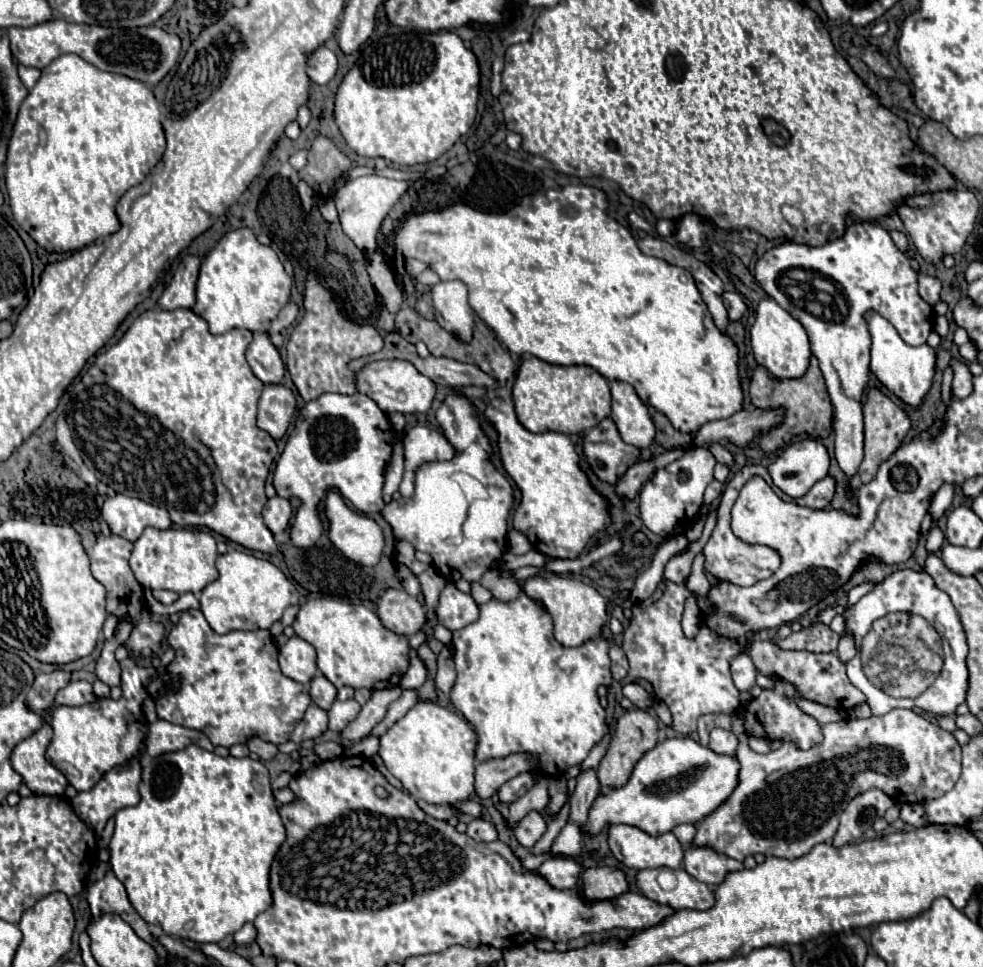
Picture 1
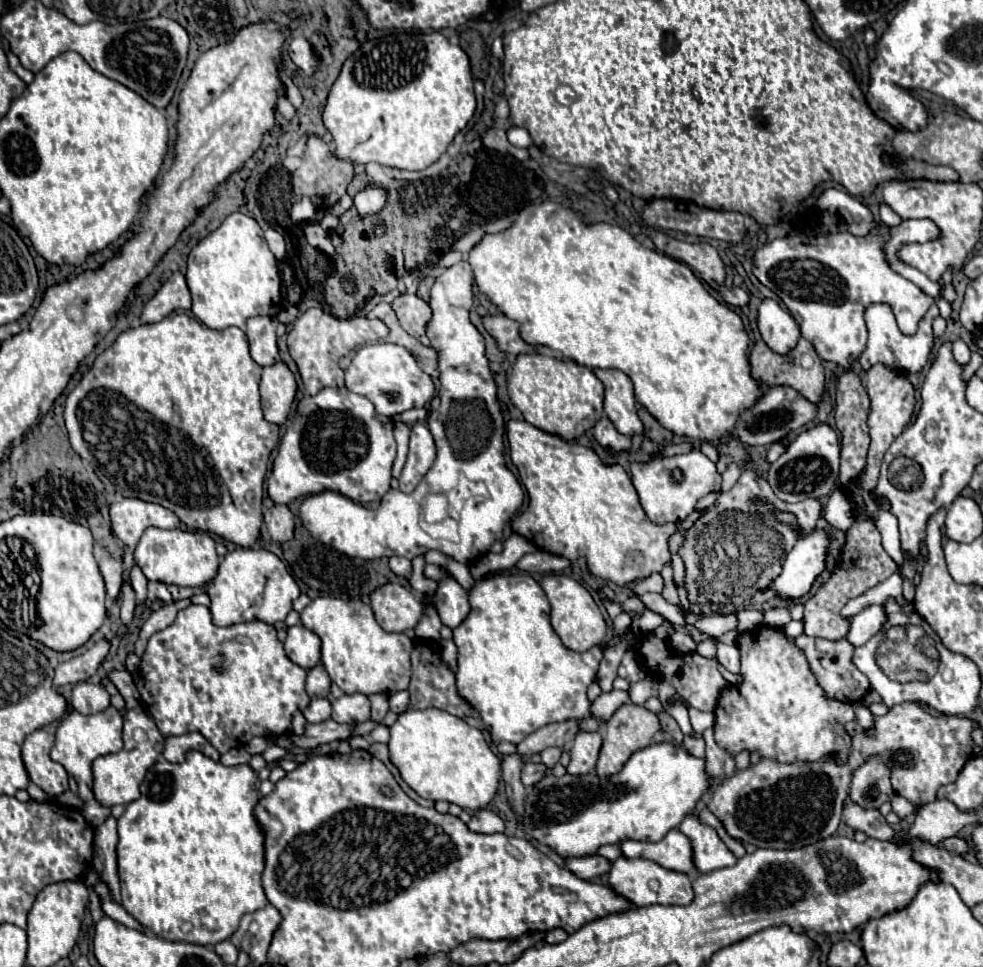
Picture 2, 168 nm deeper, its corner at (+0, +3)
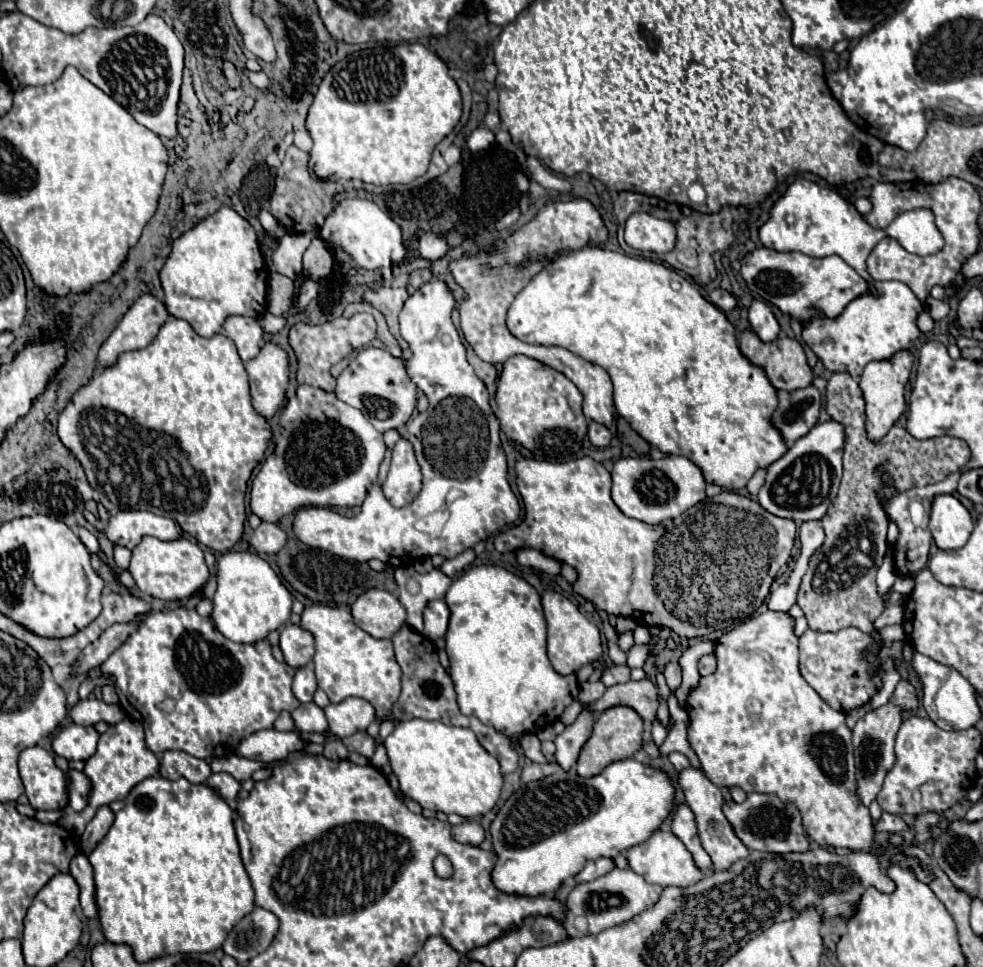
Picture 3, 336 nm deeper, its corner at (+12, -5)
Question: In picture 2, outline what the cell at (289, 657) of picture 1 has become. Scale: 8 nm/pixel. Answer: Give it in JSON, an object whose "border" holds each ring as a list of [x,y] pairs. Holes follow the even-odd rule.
{"border":[[[302,624],[288,628],[284,648],[288,658],[304,670],[314,668],[320,662],[320,638]]]}

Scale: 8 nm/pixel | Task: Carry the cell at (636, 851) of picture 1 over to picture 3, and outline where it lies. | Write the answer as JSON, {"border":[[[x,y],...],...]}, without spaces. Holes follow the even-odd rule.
{"border":[[[656,830],[656,834],[648,838],[648,842],[642,842],[640,846],[632,846],[628,850],[628,864],[646,882],[660,884],[660,886],[686,888],[686,886],[696,884],[702,878],[702,872],[694,866],[692,854],[686,850],[686,846],[672,832],[664,832],[664,830]]]}

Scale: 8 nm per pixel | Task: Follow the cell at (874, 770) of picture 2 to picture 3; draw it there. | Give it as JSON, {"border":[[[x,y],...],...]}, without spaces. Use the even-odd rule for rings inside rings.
{"border":[[[900,682],[886,706],[864,714],[856,722],[856,726],[852,730],[852,734],[854,734],[852,744],[854,744],[854,758],[856,758],[856,786],[858,786],[860,802],[864,806],[870,806],[876,800],[878,792],[882,790],[884,778],[892,768],[892,762],[894,762],[894,738],[896,738],[896,730],[900,728],[900,722],[904,718],[902,712],[914,710],[916,706],[918,706],[918,698],[916,698],[914,686],[910,682]]]}

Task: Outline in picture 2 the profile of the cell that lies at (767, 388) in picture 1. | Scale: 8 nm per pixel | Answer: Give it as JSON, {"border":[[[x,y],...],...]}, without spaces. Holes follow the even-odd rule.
{"border":[[[800,338],[796,348],[790,350],[788,354],[776,354],[762,340],[758,340],[750,352],[750,366],[752,366],[752,376],[762,380],[764,386],[792,386],[810,402],[818,402],[822,396],[822,390],[824,390],[822,360],[806,338]]]}

